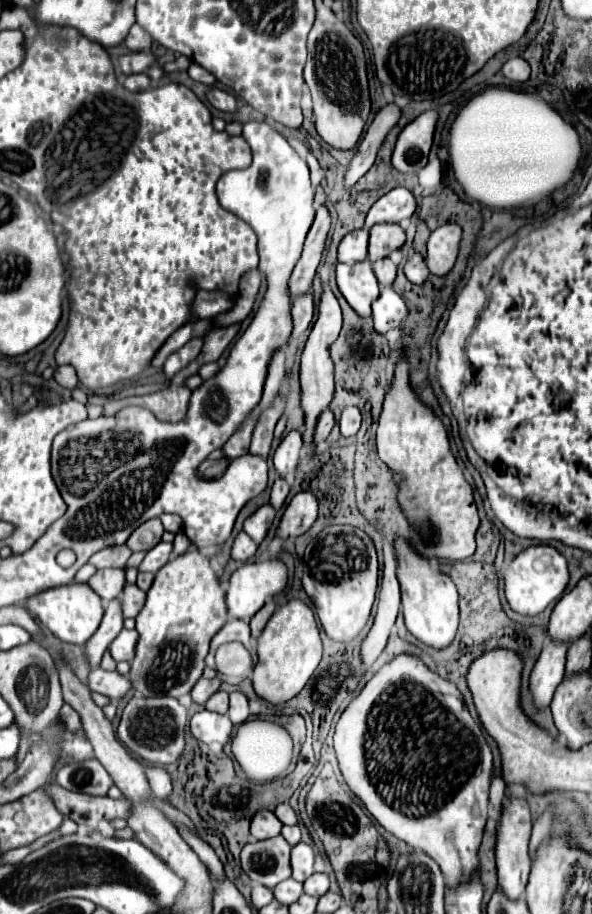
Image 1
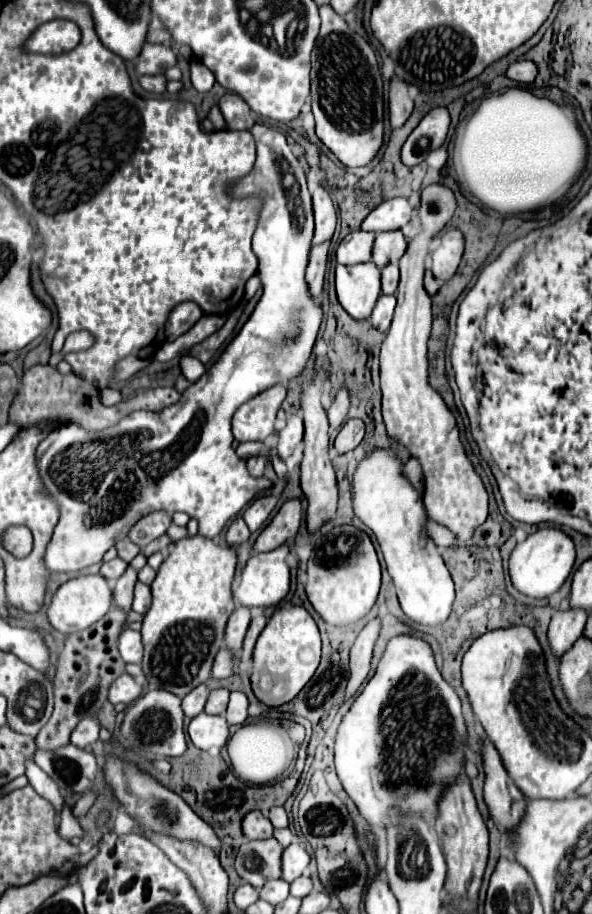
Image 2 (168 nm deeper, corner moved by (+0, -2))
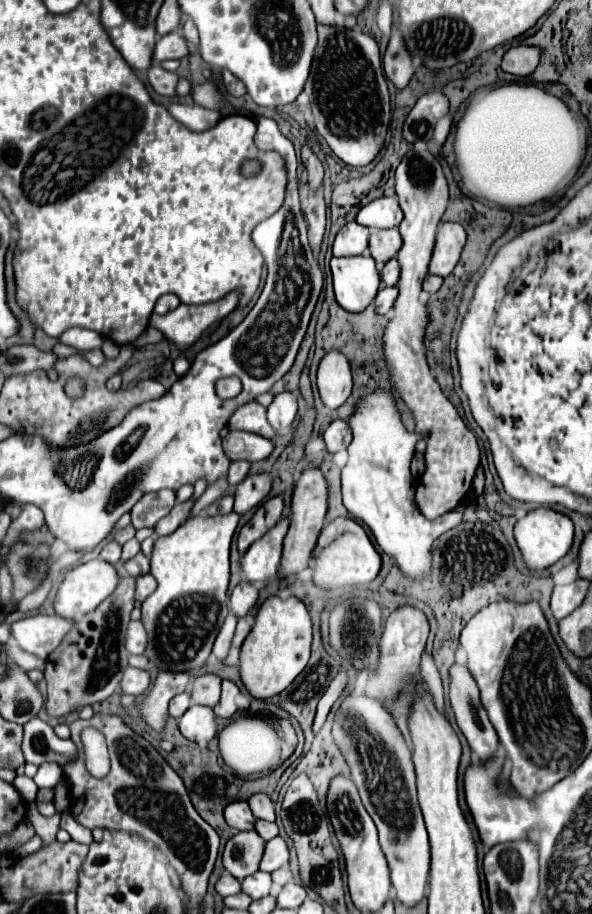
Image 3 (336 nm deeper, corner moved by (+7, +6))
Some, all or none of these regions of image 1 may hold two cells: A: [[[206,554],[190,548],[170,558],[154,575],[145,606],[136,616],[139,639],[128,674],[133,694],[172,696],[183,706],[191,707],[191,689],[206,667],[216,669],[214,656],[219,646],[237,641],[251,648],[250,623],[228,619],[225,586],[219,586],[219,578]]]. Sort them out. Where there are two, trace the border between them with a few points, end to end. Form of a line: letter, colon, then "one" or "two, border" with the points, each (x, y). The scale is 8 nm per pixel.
A: two, border (228, 619), (210, 639), (208, 652), (204, 660), (206, 666)

